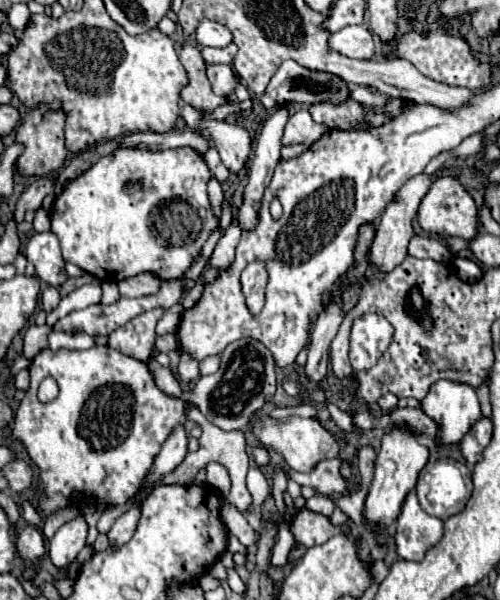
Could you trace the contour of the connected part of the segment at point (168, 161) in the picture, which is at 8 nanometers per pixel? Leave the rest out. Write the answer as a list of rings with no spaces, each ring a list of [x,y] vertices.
[[[191,147],[169,151],[117,149],[111,155],[101,157],[75,181],[69,181],[69,185],[53,203],[51,231],[61,241],[63,257],[83,271],[99,277],[101,281],[117,283],[121,279],[137,275],[139,271],[151,271],[159,279],[175,279],[179,275],[185,275],[185,271],[201,251],[201,245],[217,227],[207,199],[209,179],[211,171],[207,163]]]

